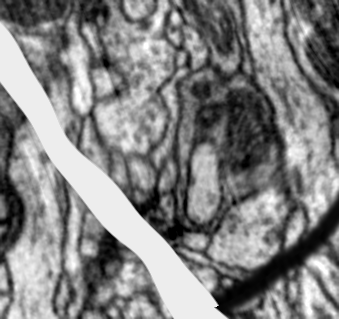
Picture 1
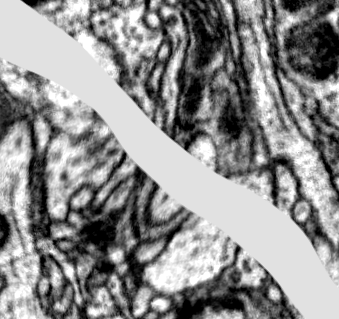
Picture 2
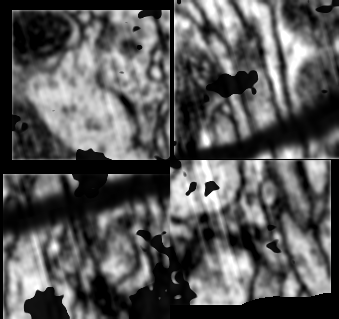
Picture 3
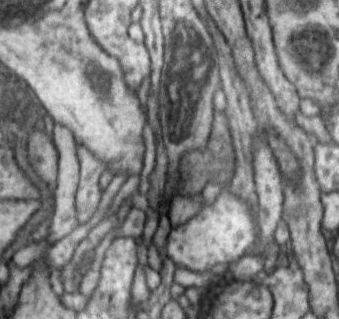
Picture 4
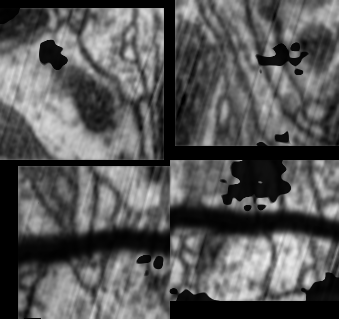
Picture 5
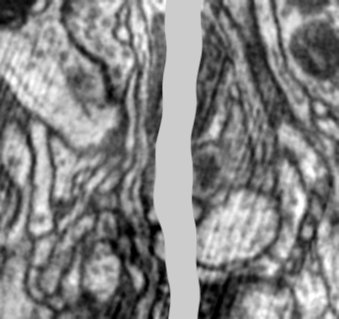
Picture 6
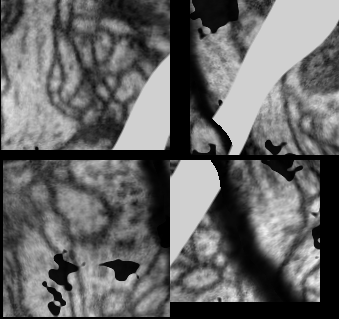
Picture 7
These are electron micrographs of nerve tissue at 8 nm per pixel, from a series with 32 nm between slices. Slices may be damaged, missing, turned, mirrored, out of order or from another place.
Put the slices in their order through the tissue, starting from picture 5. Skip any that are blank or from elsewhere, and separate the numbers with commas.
5, 4, 6, 3, 2, 7, 1

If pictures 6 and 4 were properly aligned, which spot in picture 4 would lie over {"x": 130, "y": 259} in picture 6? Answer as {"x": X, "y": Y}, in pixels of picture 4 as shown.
{"x": 146, "y": 258}

